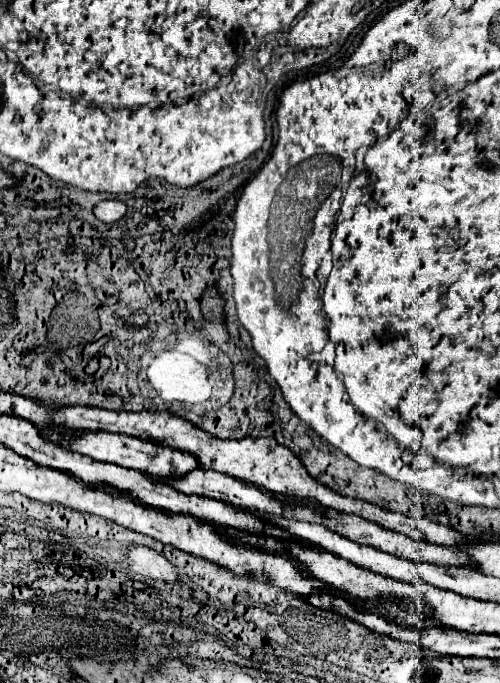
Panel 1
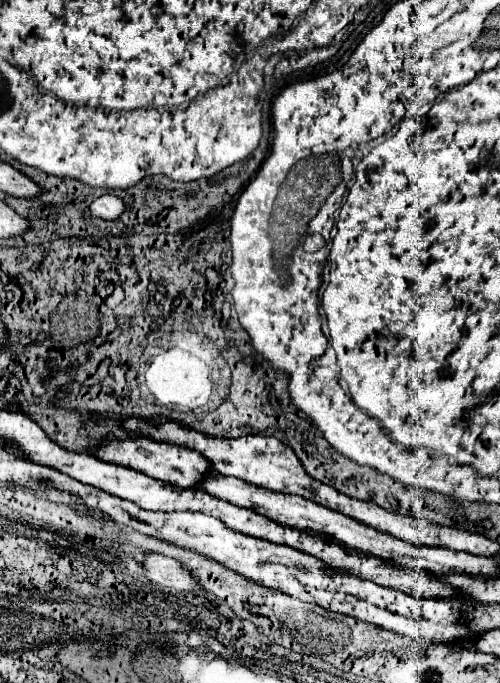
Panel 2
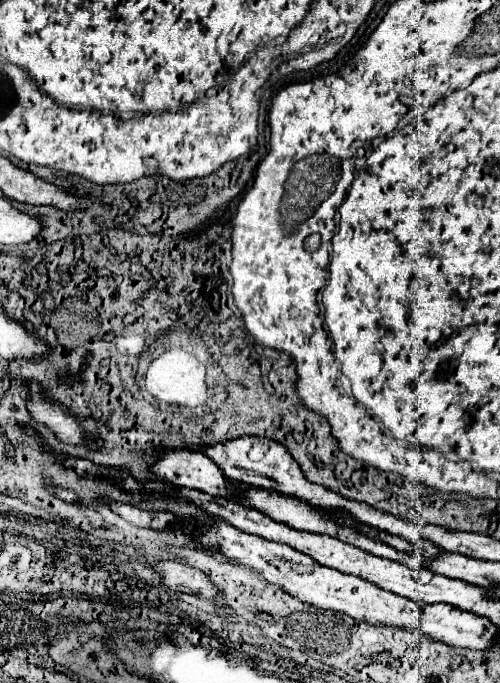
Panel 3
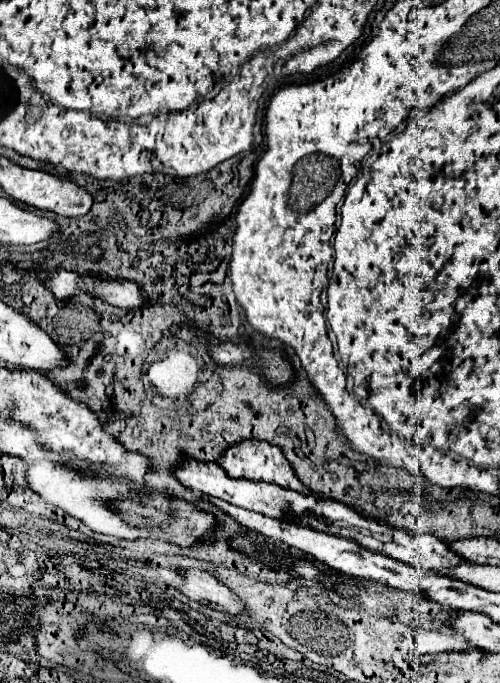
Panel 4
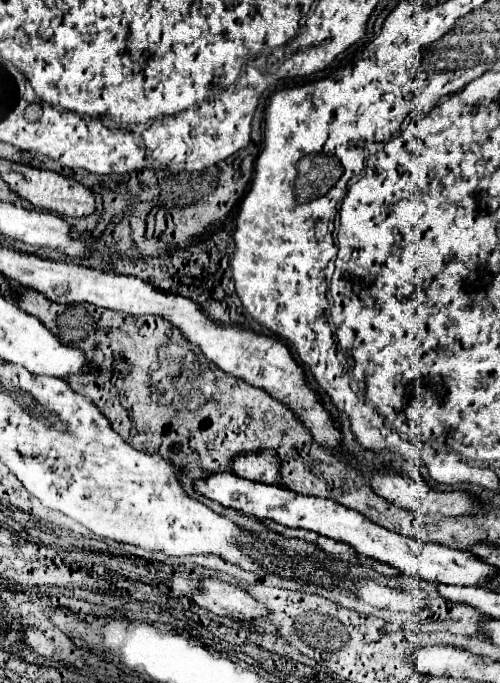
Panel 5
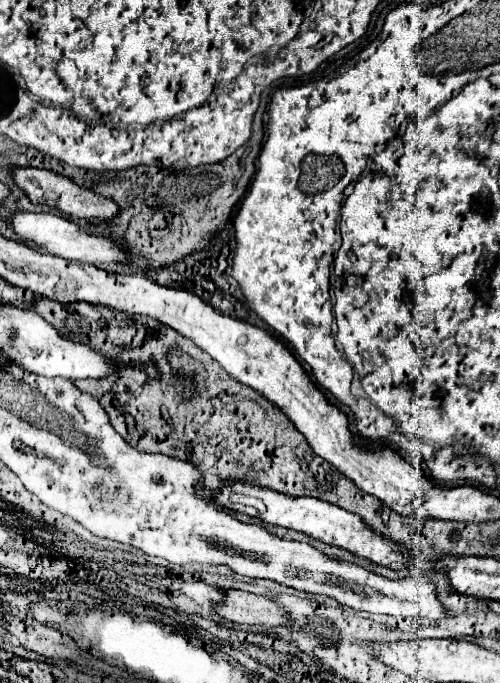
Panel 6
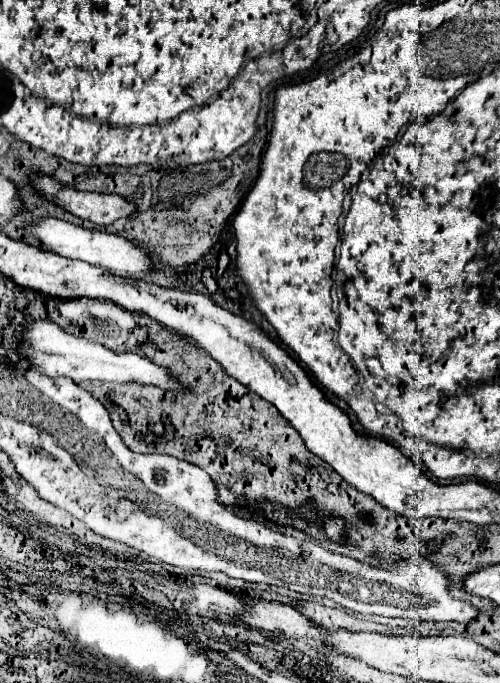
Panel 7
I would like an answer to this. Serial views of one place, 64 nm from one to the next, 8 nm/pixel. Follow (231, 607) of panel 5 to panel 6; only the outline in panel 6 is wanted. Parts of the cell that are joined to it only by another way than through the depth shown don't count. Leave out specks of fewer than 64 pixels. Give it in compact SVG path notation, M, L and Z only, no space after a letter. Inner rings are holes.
M220 590L222 600L212 604L212 610L226 620L246 626L288 626L286 610L270 602L266 596L250 594L244 590Z

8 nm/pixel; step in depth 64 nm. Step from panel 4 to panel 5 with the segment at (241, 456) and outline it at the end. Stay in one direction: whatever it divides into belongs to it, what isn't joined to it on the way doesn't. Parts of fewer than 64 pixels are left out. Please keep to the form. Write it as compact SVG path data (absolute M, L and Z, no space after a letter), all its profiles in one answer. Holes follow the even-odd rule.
M262 448L256 452L240 452L232 458L230 468L236 476L264 482L264 484L284 486L282 472L280 472L282 460L276 456L272 448Z

